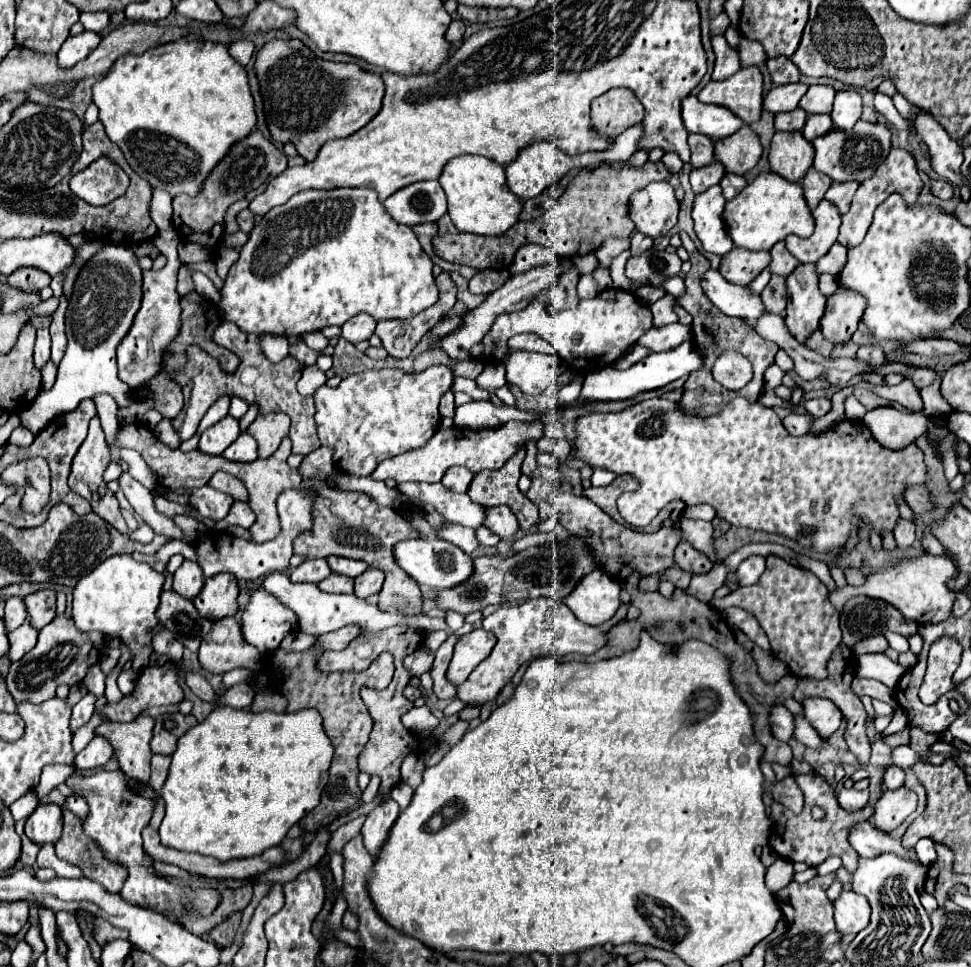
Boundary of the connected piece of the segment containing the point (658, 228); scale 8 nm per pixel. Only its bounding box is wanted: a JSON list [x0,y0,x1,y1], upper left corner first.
[630,183,680,239]

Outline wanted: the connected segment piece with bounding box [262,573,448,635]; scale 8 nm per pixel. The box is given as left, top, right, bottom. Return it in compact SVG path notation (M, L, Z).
M270 573L264 583L262 583L264 591L272 593L282 605L286 605L288 609L292 609L298 615L298 623L300 629L304 633L316 633L316 635L324 635L328 631L336 631L340 627L346 625L358 625L360 629L368 629L368 631L380 631L380 629L388 629L392 625L408 625L414 629L448 629L444 619L432 619L426 613L418 613L418 615L402 615L398 611L382 611L376 603L376 599L358 599L354 595L334 595L334 593L324 593L318 589L318 585L314 583L292 583L288 579L286 573Z

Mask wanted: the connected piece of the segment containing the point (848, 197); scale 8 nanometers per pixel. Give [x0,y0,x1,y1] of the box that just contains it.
[826,181,858,215]

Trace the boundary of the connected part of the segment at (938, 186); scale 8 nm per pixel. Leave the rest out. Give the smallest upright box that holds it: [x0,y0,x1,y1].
[932,179,954,199]

